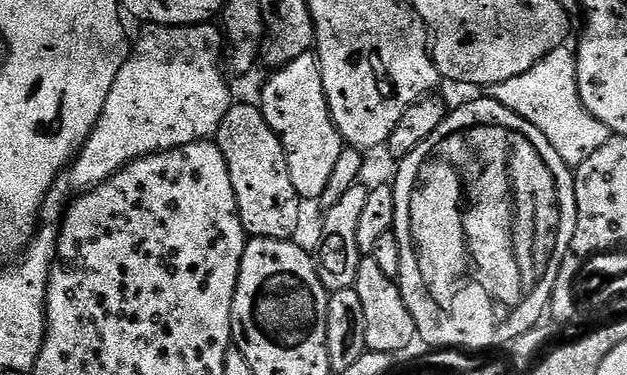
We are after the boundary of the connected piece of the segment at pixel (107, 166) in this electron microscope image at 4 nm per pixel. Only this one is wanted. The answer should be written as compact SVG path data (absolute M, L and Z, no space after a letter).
M202 22L200 26L156 26L148 31L123 61L105 108L87 143L70 163L69 173L60 174L47 193L41 211L44 219L58 219L66 211L73 198L71 190L100 186L138 158L214 139L221 120L231 110L233 99L223 63L225 35L218 25Z

